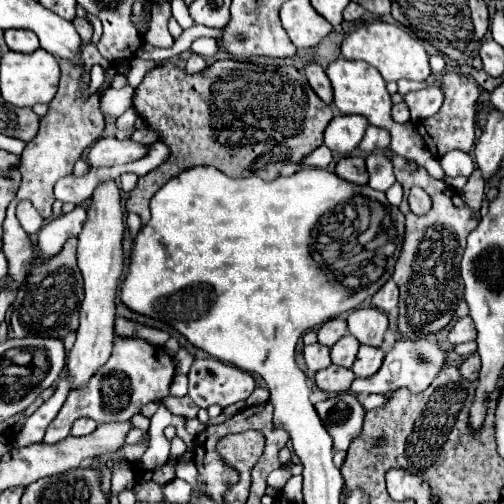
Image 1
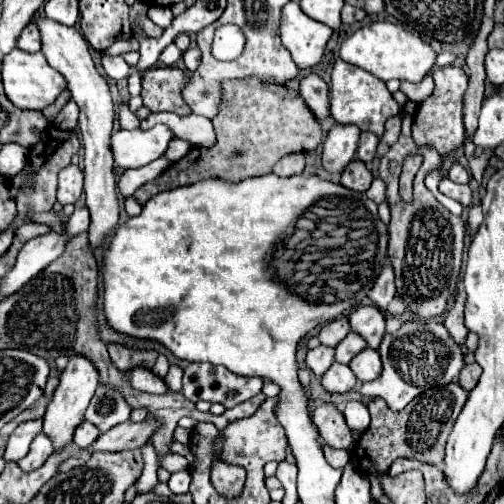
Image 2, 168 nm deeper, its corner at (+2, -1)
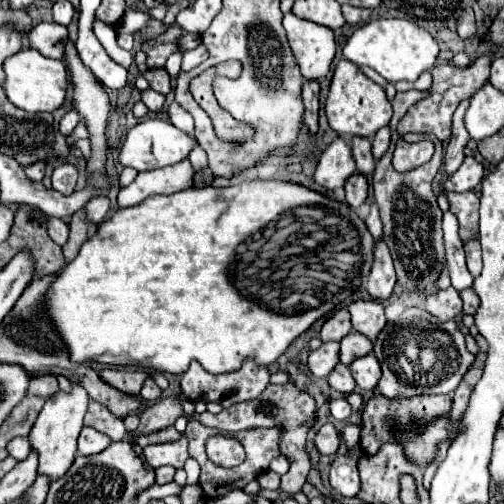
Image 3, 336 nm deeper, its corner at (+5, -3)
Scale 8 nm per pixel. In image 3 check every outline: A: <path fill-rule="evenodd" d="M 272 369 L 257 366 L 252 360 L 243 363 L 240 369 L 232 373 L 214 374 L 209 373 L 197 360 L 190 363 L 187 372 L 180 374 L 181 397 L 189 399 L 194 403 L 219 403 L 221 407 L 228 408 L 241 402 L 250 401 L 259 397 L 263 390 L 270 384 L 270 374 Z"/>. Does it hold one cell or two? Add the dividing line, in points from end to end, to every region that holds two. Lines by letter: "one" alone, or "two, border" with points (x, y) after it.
A: one

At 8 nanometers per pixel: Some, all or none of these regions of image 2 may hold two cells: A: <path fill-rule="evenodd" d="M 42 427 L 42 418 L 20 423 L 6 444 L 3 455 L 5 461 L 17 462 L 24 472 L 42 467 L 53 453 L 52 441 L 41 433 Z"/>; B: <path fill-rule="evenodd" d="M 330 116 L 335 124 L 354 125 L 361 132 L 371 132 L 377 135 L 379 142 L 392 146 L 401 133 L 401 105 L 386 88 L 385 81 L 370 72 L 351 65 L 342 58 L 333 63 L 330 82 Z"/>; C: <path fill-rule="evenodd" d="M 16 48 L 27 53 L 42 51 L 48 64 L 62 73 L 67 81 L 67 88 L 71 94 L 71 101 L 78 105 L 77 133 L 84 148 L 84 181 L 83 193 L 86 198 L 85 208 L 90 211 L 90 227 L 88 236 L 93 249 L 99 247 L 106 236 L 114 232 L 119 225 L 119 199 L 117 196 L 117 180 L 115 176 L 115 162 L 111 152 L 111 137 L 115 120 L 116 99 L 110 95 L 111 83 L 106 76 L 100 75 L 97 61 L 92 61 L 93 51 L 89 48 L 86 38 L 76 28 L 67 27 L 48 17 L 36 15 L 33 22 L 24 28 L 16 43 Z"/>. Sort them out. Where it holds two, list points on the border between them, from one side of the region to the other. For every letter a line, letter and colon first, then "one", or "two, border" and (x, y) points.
A: two, border (40, 433), (31, 441), (28, 451), (17, 462)
B: two, border (398, 115), (393, 114), (385, 122), (383, 133), (379, 138)
C: two, border (33, 22), (37, 25), (40, 35), (41, 50)

